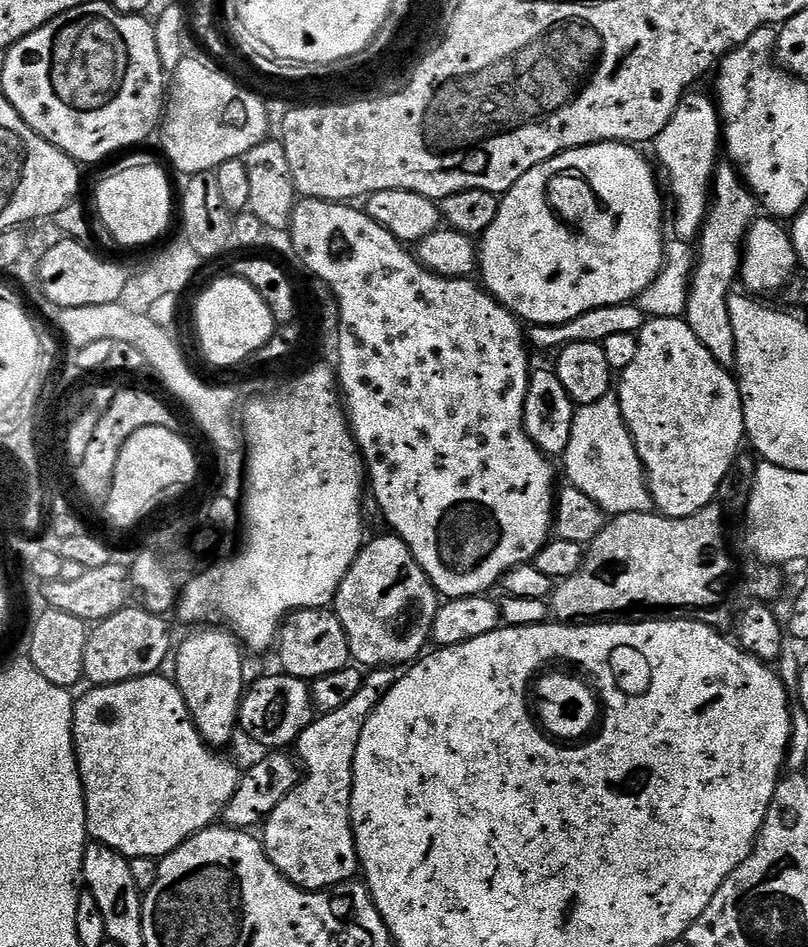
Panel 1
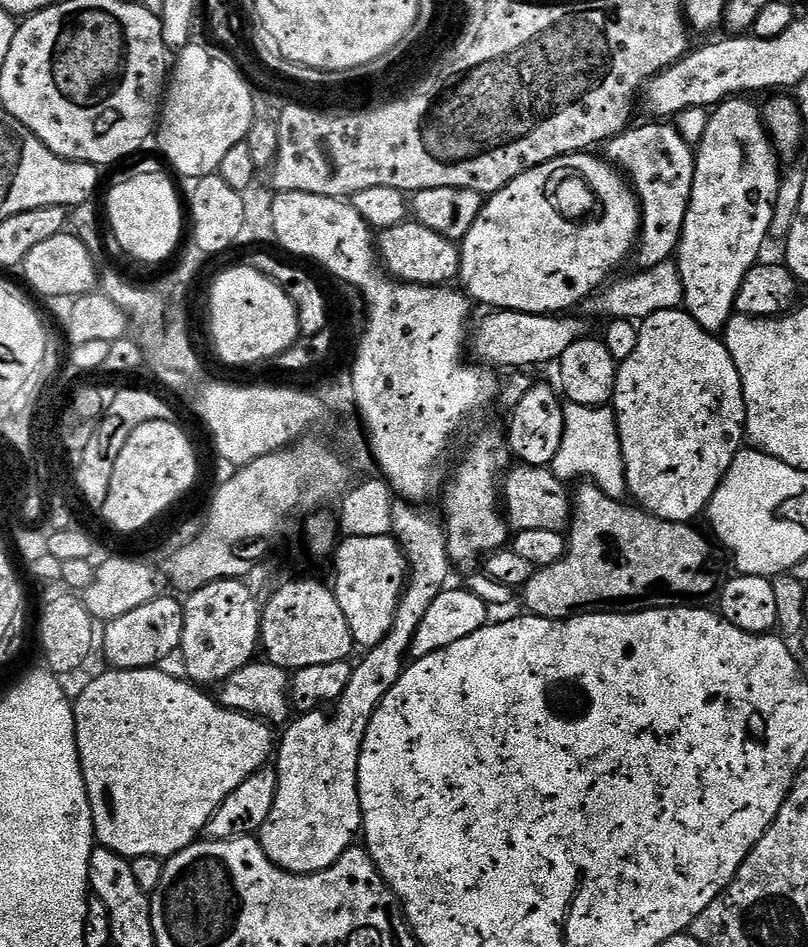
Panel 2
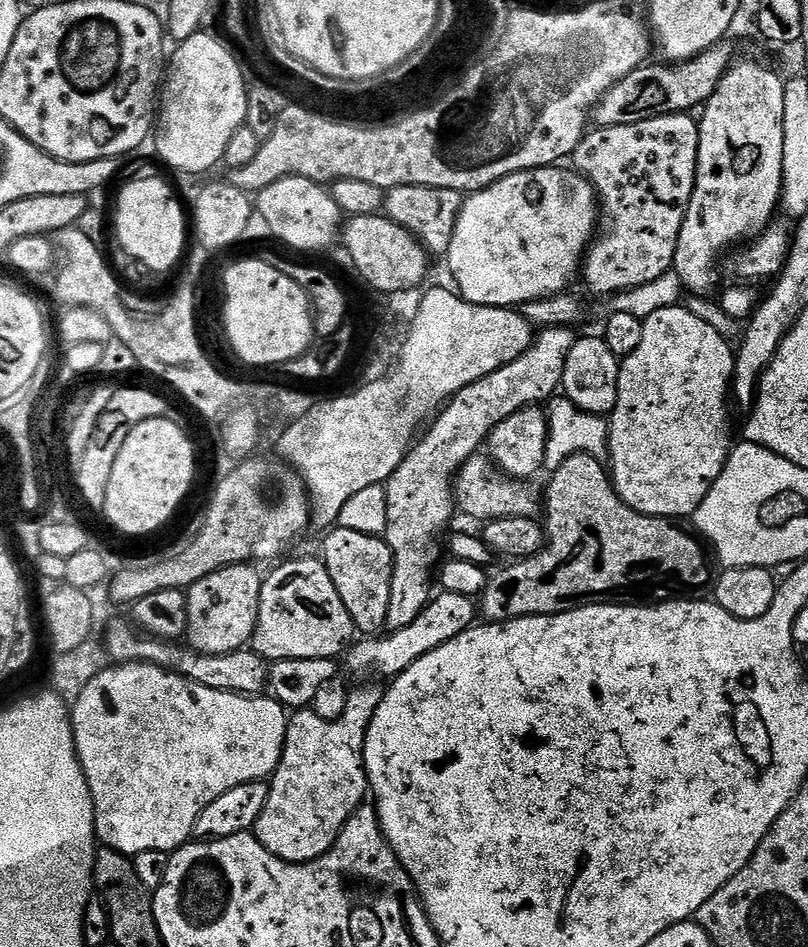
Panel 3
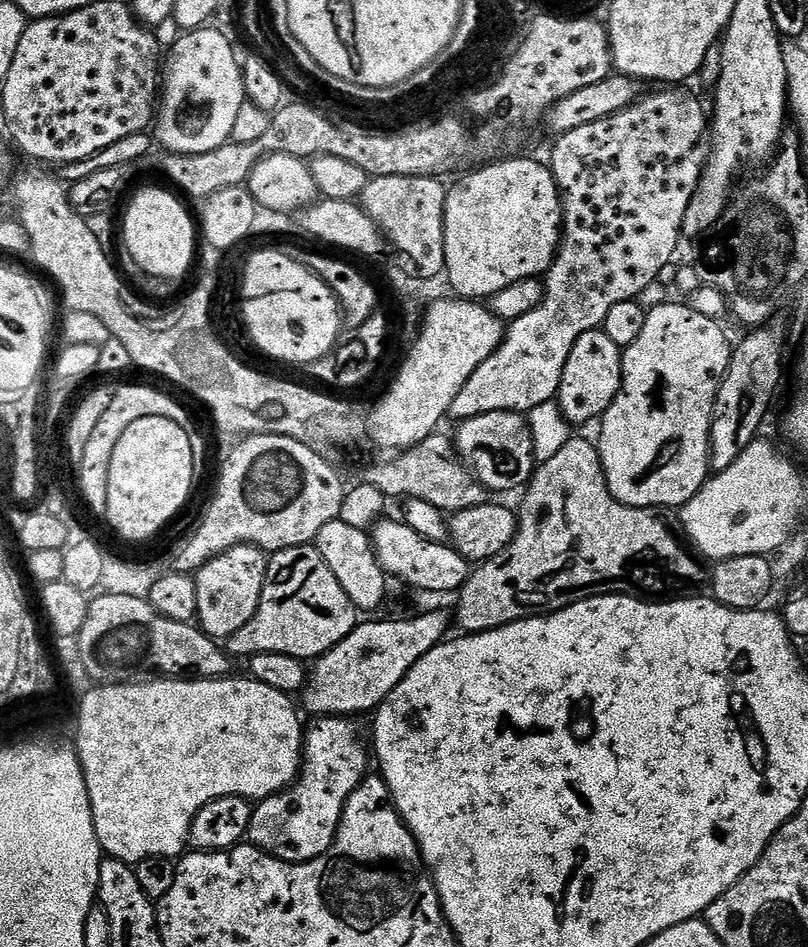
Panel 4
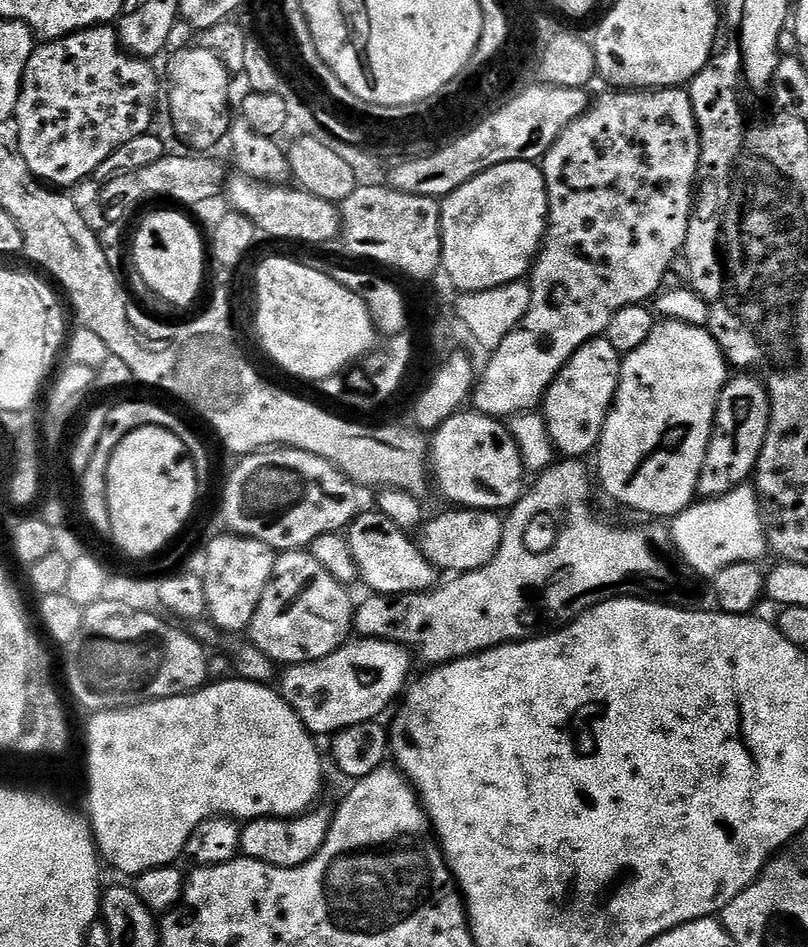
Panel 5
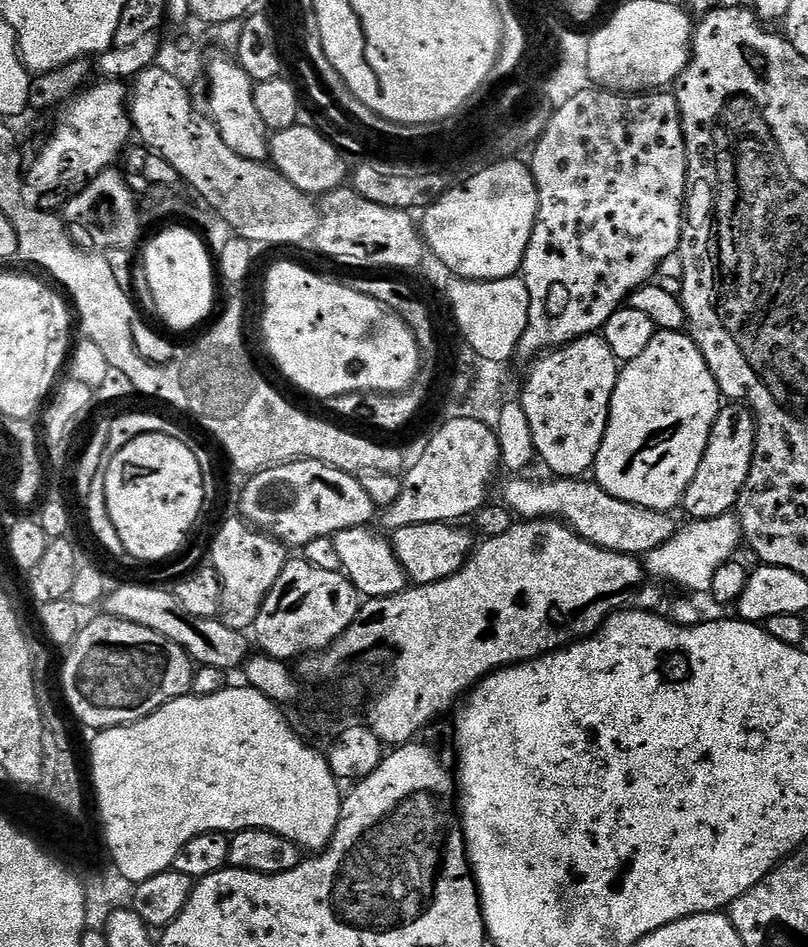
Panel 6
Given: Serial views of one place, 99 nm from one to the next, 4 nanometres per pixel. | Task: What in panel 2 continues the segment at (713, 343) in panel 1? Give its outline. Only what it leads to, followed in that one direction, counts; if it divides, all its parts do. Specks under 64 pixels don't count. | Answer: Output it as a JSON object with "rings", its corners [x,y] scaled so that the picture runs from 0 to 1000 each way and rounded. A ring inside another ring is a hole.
{"rings":[[[902,103],[895,106],[892,110],[880,115],[876,128],[874,129],[874,139],[870,141],[864,155],[860,157],[861,174],[859,175],[859,196],[854,205],[854,218],[849,222],[849,232],[844,239],[842,248],[842,259],[837,261],[835,276],[844,294],[844,306],[847,307],[845,328],[853,329],[875,351],[882,353],[895,352],[896,345],[901,343],[911,329],[911,316],[913,315],[913,305],[918,303],[918,294],[942,273],[941,265],[946,262],[946,257],[950,253],[950,244],[955,241],[955,231],[960,228],[959,211],[965,207],[965,173],[963,162],[952,145],[948,134],[947,124],[943,121],[942,111],[929,110],[926,103]]]}

